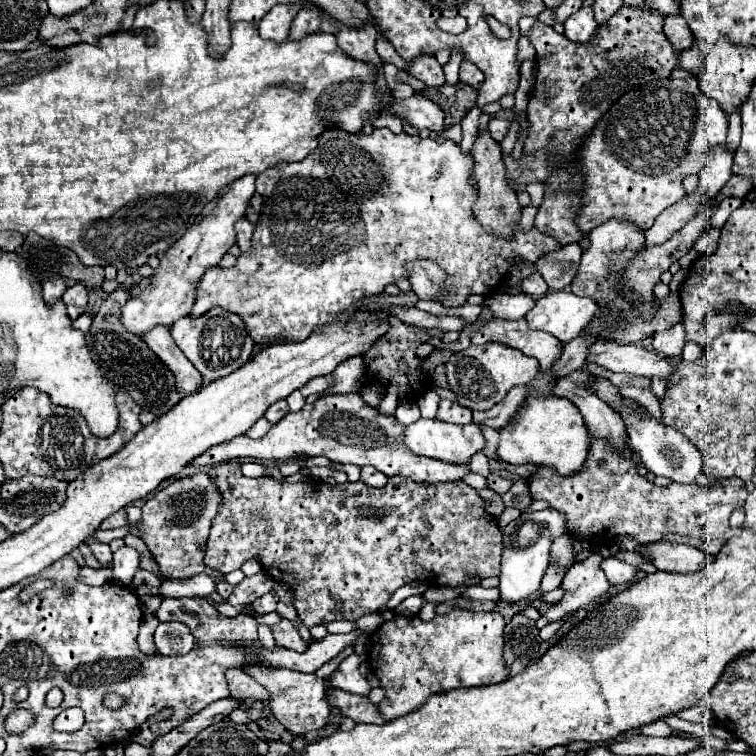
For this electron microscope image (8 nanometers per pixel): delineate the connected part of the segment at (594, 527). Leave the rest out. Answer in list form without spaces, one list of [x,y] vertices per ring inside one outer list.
[[[588,432],[590,450],[584,466],[570,476],[562,476],[554,472],[548,466],[538,468],[530,480],[528,488],[534,500],[546,500],[550,508],[562,512],[566,516],[566,532],[572,534],[578,540],[594,540],[596,544],[608,544],[614,542],[616,536],[630,536],[638,540],[640,544],[652,544],[658,542],[666,532],[678,532],[688,536],[698,536],[704,540],[716,540],[722,538],[728,530],[728,518],[734,508],[742,508],[744,500],[748,496],[746,484],[740,478],[722,480],[710,486],[678,486],[678,488],[658,488],[656,484],[648,482],[644,476],[636,472],[634,460],[624,456],[620,450],[604,442],[604,438],[598,438]]]

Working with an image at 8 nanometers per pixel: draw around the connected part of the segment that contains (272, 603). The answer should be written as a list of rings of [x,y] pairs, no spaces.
[[[268,594],[268,598],[258,598],[256,602],[252,602],[252,606],[254,606],[254,610],[256,610],[258,614],[274,612],[274,610],[276,610],[276,604],[278,604],[278,600],[276,600],[274,596],[270,596],[270,594]]]

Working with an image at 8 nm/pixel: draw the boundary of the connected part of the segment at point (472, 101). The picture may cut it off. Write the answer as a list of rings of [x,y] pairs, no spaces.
[[[444,84],[438,88],[426,88],[424,96],[444,110],[446,126],[460,124],[466,112],[476,106],[476,90],[472,90],[468,84]]]

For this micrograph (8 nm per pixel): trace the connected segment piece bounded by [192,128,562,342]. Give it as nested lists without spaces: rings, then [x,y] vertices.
[[[378,128],[374,130],[372,136],[366,134],[348,134],[344,130],[328,130],[324,132],[320,138],[324,138],[324,142],[332,142],[332,178],[328,178],[328,166],[324,166],[324,146],[318,146],[312,154],[308,154],[304,160],[300,162],[282,162],[276,164],[274,170],[266,170],[262,174],[256,176],[256,190],[262,194],[264,204],[262,204],[262,212],[260,212],[260,220],[254,228],[254,238],[252,238],[252,248],[244,254],[240,254],[240,258],[236,260],[236,264],[232,268],[220,268],[220,266],[212,266],[204,272],[204,276],[200,278],[198,286],[196,286],[196,304],[192,308],[192,316],[200,316],[204,312],[208,312],[214,306],[222,306],[228,312],[236,312],[244,318],[244,324],[248,326],[250,336],[254,338],[254,342],[266,342],[266,340],[274,340],[276,334],[284,336],[284,342],[292,342],[292,340],[304,340],[304,336],[310,336],[312,332],[332,324],[332,322],[348,322],[354,314],[354,310],[358,308],[360,302],[364,302],[366,298],[378,296],[384,292],[384,288],[388,284],[396,284],[400,278],[408,278],[408,262],[416,262],[416,260],[432,260],[434,264],[438,264],[448,276],[446,276],[446,296],[440,294],[436,300],[442,306],[462,306],[466,304],[466,298],[470,294],[482,294],[482,296],[492,296],[502,288],[502,280],[506,280],[506,274],[510,272],[510,268],[514,264],[522,264],[522,262],[538,262],[538,258],[542,258],[548,252],[560,250],[562,244],[550,236],[540,232],[536,226],[532,226],[530,230],[522,230],[520,224],[516,222],[514,226],[514,236],[512,238],[504,238],[500,234],[494,232],[486,232],[482,228],[482,224],[476,220],[472,208],[478,200],[478,192],[476,192],[476,180],[472,178],[472,172],[476,168],[476,162],[472,158],[472,154],[466,154],[458,142],[454,140],[432,140],[432,138],[420,138],[420,136],[410,136],[410,134],[394,134],[388,128]]]

